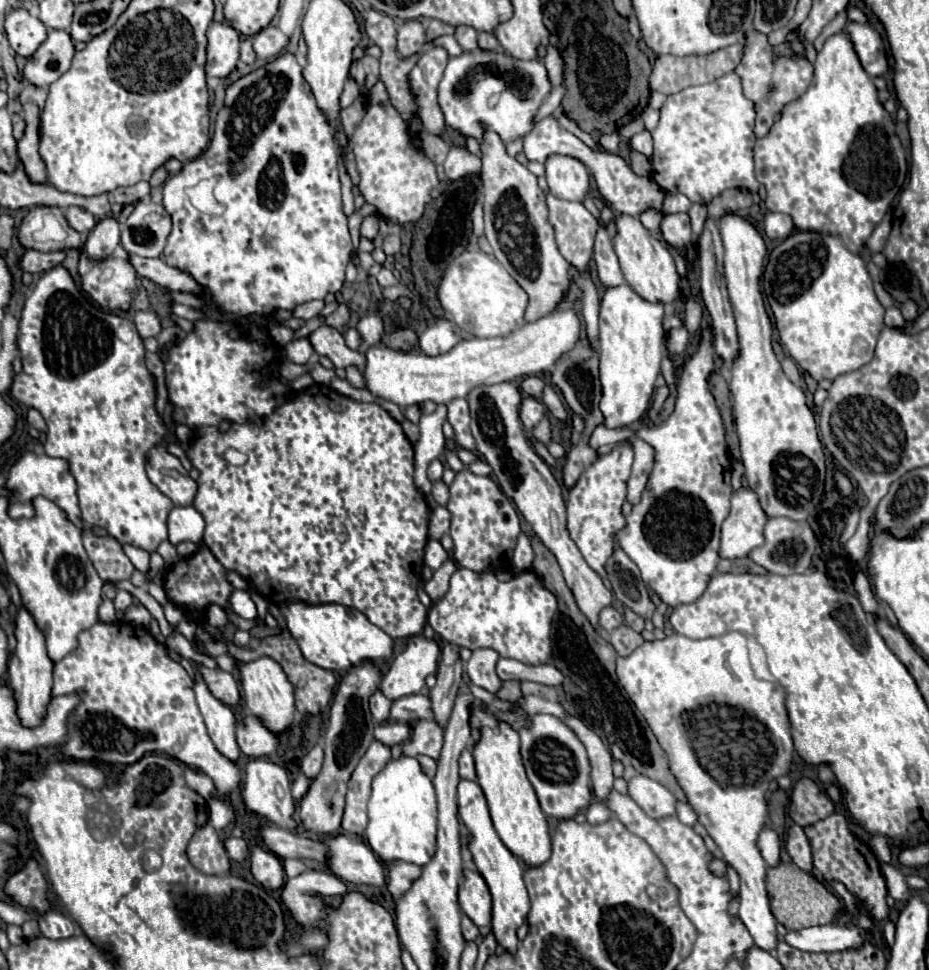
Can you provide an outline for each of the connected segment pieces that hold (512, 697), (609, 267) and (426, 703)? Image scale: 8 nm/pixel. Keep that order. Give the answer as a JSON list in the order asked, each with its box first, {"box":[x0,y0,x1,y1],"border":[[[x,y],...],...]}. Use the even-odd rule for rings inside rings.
[{"box":[495,680,521,702],"border":[[[507,680],[503,682],[501,690],[495,694],[499,700],[507,700],[507,702],[515,702],[521,698],[521,688],[519,688],[519,682],[517,680]]]},{"box":[595,228,625,288],"border":[[[605,228],[597,230],[597,238],[595,238],[595,264],[597,264],[597,274],[599,280],[605,288],[615,288],[619,284],[625,282],[623,272],[619,268],[619,260],[615,256],[615,248],[613,248],[613,240],[609,238]]]},{"box":[391,694,433,722],"border":[[[415,694],[415,696],[403,696],[393,702],[391,706],[391,720],[397,722],[417,722],[417,720],[429,720],[433,716],[431,712],[431,700],[427,694]]]}]

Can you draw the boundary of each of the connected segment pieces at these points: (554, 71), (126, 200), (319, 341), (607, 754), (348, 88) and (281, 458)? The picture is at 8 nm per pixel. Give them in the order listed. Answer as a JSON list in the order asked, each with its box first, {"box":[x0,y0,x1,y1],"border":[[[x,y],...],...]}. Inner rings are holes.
[{"box":[545,44,563,86],"border":[[[547,44],[547,56],[545,56],[545,66],[549,70],[549,80],[553,86],[557,86],[563,80],[563,60],[557,52],[557,48]]]},{"box":[109,182,149,204],"border":[[[139,182],[139,184],[133,184],[133,186],[127,186],[127,188],[117,188],[113,192],[109,192],[109,202],[115,204],[135,204],[137,200],[149,196],[149,182]]]},{"box":[309,326,365,370],"border":[[[319,326],[309,334],[309,342],[313,350],[319,356],[327,356],[335,364],[335,368],[347,368],[349,364],[355,364],[359,370],[363,370],[365,366],[363,354],[359,354],[357,350],[349,350],[343,342],[343,336],[331,326]]]},{"box":[565,716,613,804],"border":[[[571,716],[565,722],[579,736],[579,740],[587,748],[587,754],[589,754],[589,760],[591,760],[591,766],[593,766],[591,780],[593,780],[595,798],[601,804],[607,804],[607,798],[609,798],[609,794],[613,790],[613,758],[611,758],[611,750],[581,720]]]},{"box":[341,76,361,108],"border":[[[349,76],[349,80],[345,82],[345,90],[341,94],[341,108],[347,108],[349,104],[353,104],[353,100],[357,100],[359,94],[361,94],[361,90],[359,90],[357,80],[353,76]]]},{"box":[187,384,431,638],"border":[[[313,384],[305,390],[291,392],[287,398],[275,408],[275,412],[261,418],[261,424],[255,420],[247,420],[243,424],[231,424],[227,432],[221,432],[217,426],[197,428],[193,432],[193,440],[187,448],[187,458],[199,470],[197,480],[197,494],[193,506],[205,518],[205,546],[213,552],[213,556],[223,564],[225,570],[237,572],[243,576],[253,592],[263,596],[271,604],[289,604],[289,602],[305,602],[305,604],[343,604],[355,608],[367,616],[369,622],[379,626],[393,638],[409,638],[423,632],[427,622],[427,608],[421,604],[417,596],[417,586],[421,582],[421,568],[423,568],[423,552],[429,540],[429,516],[431,508],[413,480],[413,446],[407,440],[399,422],[395,422],[389,412],[375,404],[375,402],[357,402],[347,398],[329,386]],[[235,448],[245,452],[249,458],[243,466],[231,466],[225,460],[225,450]]]}]

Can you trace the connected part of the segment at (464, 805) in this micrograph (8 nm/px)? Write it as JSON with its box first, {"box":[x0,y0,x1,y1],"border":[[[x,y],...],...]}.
{"box":[457,780,529,952],"border":[[[469,780],[459,782],[457,804],[459,804],[459,818],[461,818],[463,826],[473,836],[471,844],[469,844],[469,852],[471,852],[473,862],[475,862],[479,874],[485,878],[485,882],[489,886],[489,892],[493,896],[491,932],[495,932],[495,940],[505,952],[515,952],[515,948],[519,946],[517,928],[525,922],[527,912],[529,912],[529,896],[527,896],[527,888],[525,888],[525,882],[523,882],[523,866],[505,848],[505,844],[499,840],[499,836],[493,828],[493,822],[489,818],[487,800],[485,800],[483,790],[477,782],[469,782]]]}

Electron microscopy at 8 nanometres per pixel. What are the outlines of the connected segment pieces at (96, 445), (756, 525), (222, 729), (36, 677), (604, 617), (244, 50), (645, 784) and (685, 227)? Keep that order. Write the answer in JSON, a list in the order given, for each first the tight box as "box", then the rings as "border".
[{"box":[11,266,173,552],"border":[[[63,266],[47,270],[33,292],[27,296],[17,340],[23,374],[17,374],[11,394],[17,402],[37,408],[47,422],[45,454],[65,458],[77,480],[77,496],[81,518],[89,524],[109,530],[121,544],[133,544],[147,552],[167,540],[167,514],[173,502],[149,482],[145,474],[145,456],[149,448],[159,444],[167,432],[163,418],[155,408],[155,378],[145,366],[145,346],[135,332],[135,324],[111,312],[103,312],[89,296],[85,296]]]},{"box":[719,486,767,560],"border":[[[741,486],[733,492],[731,514],[725,518],[721,528],[721,548],[719,556],[727,560],[745,558],[753,548],[763,544],[763,526],[767,516],[759,506],[757,494]]]},{"box":[193,670,239,762],"border":[[[195,670],[193,682],[195,682],[193,690],[195,690],[195,696],[197,696],[197,706],[199,706],[199,710],[205,718],[205,726],[207,726],[207,732],[209,732],[213,744],[217,746],[217,750],[221,754],[225,754],[227,758],[237,762],[239,746],[237,746],[237,740],[235,740],[235,716],[233,716],[231,708],[221,704],[211,694],[201,672]]]},{"box":[9,606,53,726],"border":[[[21,606],[17,620],[15,620],[15,638],[17,646],[15,652],[9,658],[9,686],[15,692],[17,698],[17,714],[23,722],[23,726],[35,726],[43,720],[45,708],[51,700],[51,688],[53,688],[53,662],[47,656],[43,632],[39,632],[39,626],[35,624],[35,618],[31,612],[27,612],[25,606]]]},{"box":[599,606,623,632],"border":[[[609,606],[609,608],[605,608],[605,610],[601,612],[599,624],[601,624],[601,628],[603,628],[605,632],[611,632],[611,630],[615,630],[615,628],[619,628],[619,626],[623,624],[623,616],[621,616],[619,610],[615,610],[615,608]]]},{"box":[241,38,255,64],"border":[[[243,38],[241,40],[241,60],[247,62],[247,64],[253,64],[255,62],[255,50],[251,48],[251,38]]]},{"box":[629,776,675,818],"border":[[[635,776],[629,780],[629,796],[645,810],[651,818],[665,818],[675,816],[675,796],[663,784],[647,778],[647,776]]]},{"box":[661,214,691,248],"border":[[[667,214],[661,220],[663,240],[673,248],[685,248],[691,244],[691,226],[687,214]]]}]

